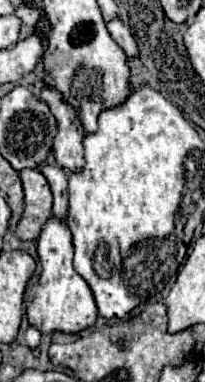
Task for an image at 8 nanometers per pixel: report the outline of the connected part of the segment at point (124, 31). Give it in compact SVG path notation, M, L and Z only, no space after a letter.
M115 18L115 20L107 22L107 30L113 36L113 40L125 50L127 56L137 56L137 44L135 44L129 28L121 22L121 18Z

